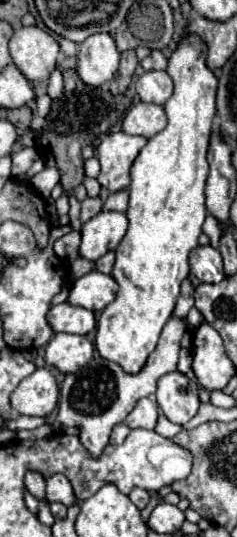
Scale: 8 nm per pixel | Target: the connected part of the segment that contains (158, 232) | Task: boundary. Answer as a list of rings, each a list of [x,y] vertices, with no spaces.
[[[188,35],[180,41],[178,49],[168,61],[168,75],[174,81],[174,95],[164,103],[168,117],[166,129],[150,137],[144,149],[138,153],[130,169],[130,203],[128,203],[128,233],[116,249],[116,263],[112,277],[118,283],[116,299],[102,311],[98,319],[96,349],[108,361],[116,361],[124,371],[138,373],[146,363],[148,355],[154,351],[164,323],[170,319],[176,299],[180,295],[180,283],[188,277],[190,265],[188,255],[198,247],[198,237],[202,233],[202,223],[206,219],[204,205],[204,185],[208,177],[208,141],[212,131],[212,121],[216,115],[216,87],[218,79],[206,67],[206,45],[196,35]]]

